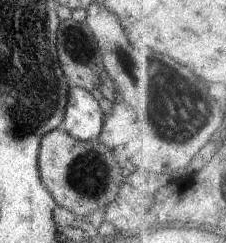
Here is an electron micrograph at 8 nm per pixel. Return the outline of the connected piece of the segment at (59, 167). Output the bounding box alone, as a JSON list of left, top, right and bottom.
[38,128,126,221]

